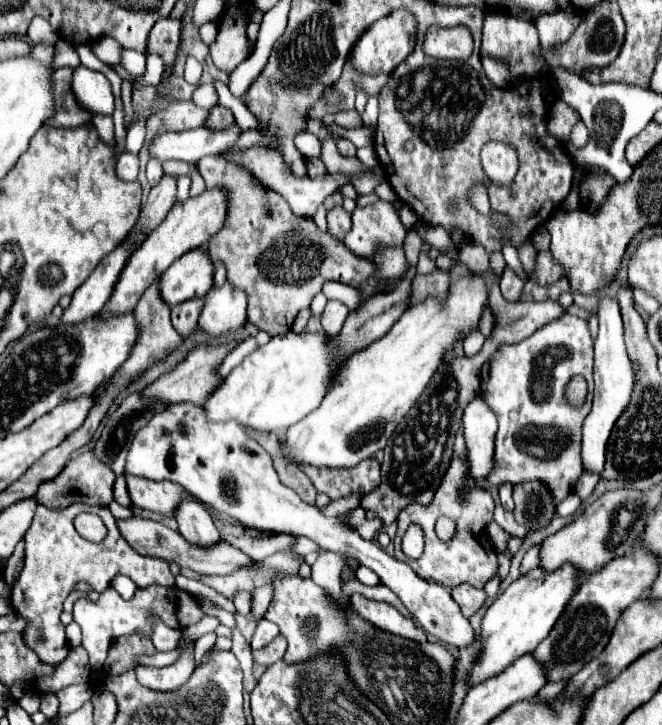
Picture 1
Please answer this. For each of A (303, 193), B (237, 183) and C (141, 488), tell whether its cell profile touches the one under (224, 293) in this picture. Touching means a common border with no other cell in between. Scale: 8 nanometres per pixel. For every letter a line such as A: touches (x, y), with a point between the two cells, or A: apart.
A: apart
B: touches (245, 294)
C: apart

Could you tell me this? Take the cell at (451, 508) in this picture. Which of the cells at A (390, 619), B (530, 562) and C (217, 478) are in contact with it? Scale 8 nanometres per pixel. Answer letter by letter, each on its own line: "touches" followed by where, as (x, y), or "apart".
A: apart
B: apart
C: touches (420, 576)

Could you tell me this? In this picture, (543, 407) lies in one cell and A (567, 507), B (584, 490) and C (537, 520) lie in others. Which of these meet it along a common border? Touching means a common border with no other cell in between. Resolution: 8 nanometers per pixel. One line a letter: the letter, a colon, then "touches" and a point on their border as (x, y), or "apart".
A: touches (564, 498)
B: touches (577, 480)
C: touches (544, 485)

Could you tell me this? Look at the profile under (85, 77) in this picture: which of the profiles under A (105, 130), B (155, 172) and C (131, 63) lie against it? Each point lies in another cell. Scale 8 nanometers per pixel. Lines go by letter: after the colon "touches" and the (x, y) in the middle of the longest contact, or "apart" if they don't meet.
A: touches (102, 114)
B: apart
C: apart

